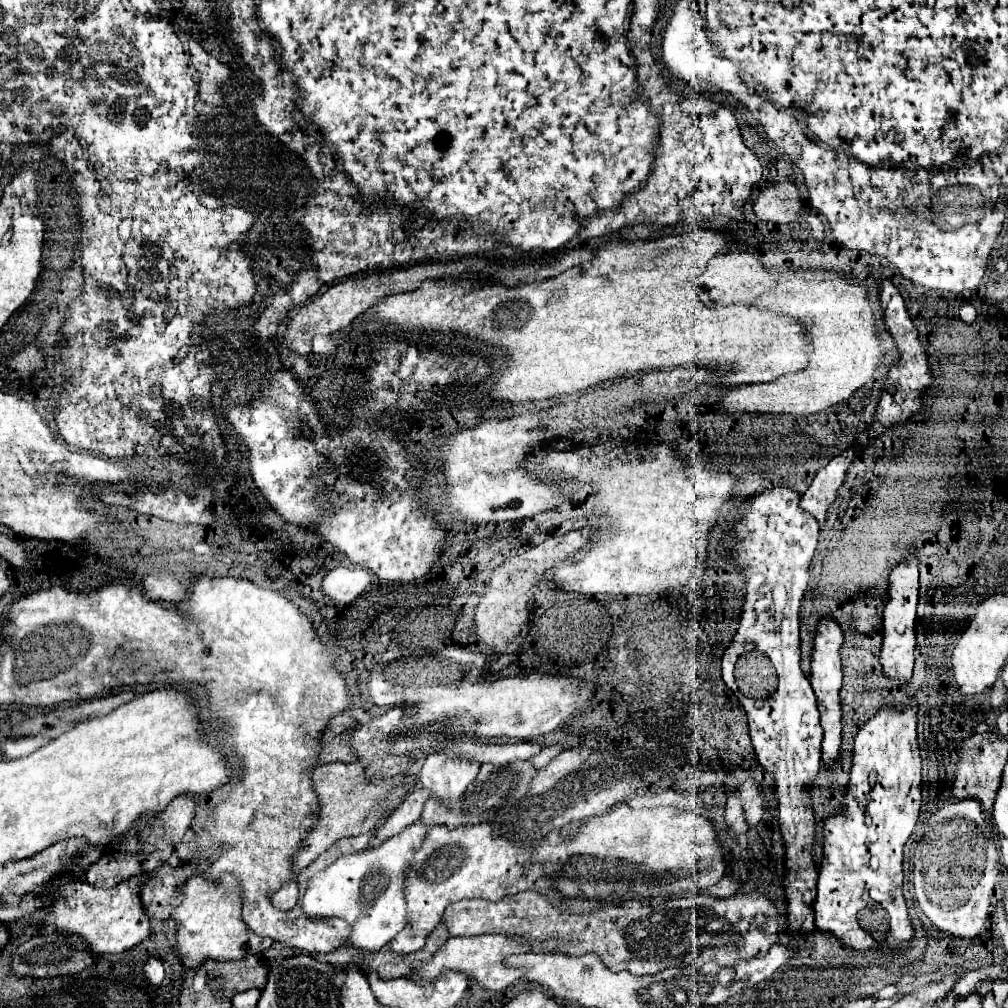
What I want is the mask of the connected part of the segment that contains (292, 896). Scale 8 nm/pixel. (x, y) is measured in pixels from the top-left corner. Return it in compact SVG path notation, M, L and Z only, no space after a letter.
M294 880L288 882L284 888L280 888L276 894L272 894L272 904L280 910L290 910L296 906L296 902L298 902L298 888Z

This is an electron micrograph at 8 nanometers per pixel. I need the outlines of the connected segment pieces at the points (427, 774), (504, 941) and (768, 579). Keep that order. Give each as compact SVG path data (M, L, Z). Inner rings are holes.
M436 750L424 760L420 770L420 786L432 790L436 800L454 804L464 794L464 788L468 788L468 784L476 778L478 770L478 760L468 760L446 750Z
M482 934L476 938L450 938L436 954L430 962L426 962L424 966L414 970L416 978L436 978L442 974L442 970L460 970L466 976L472 976L482 988L486 990L504 990L510 984L514 984L518 978L524 976L522 968L512 968L508 964L504 964L506 956L512 954L524 954L530 952L530 944L526 940L522 940L520 936L506 936L506 934Z
M786 486L764 490L762 494L742 504L740 508L742 520L736 524L734 534L726 538L728 548L736 550L736 556L734 556L736 562L746 566L746 574L748 574L746 596L744 596L744 614L742 614L740 628L762 628L760 652L764 652L770 658L778 674L778 688L766 700L756 700L750 696L736 696L736 698L740 700L740 704L744 706L748 714L748 728L752 736L752 746L756 750L756 758L774 780L774 790L778 798L778 820L780 820L784 842L786 842L788 874L786 874L784 884L786 884L786 896L788 896L788 932L790 936L814 930L812 902L816 898L818 872L810 856L812 842L814 842L814 812L810 808L810 788L812 788L812 782L816 780L816 774L820 768L820 756L822 756L822 726L820 726L820 714L816 708L816 696L810 686L810 680L800 670L800 620L798 620L798 610L800 610L802 596L806 592L810 562L814 558L816 540L820 532L818 532L816 520L810 514L804 514L804 510L800 510L798 500L800 500L798 492Z

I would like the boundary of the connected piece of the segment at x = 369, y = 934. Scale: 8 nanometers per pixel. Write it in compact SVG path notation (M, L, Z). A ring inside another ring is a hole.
M416 820L380 846L344 856L326 870L314 874L308 880L308 888L302 898L304 912L310 918L344 918L352 926L352 934L348 938L350 946L372 952L380 950L406 926L406 876L414 862L414 852L422 846L428 830L430 826Z

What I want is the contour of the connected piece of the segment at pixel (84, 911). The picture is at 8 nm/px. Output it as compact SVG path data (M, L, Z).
M136 876L110 890L100 890L90 886L88 882L80 882L78 894L74 884L74 896L72 898L66 896L64 900L54 902L54 906L50 908L52 914L46 926L52 924L58 930L80 934L90 944L90 950L96 954L118 954L118 952L130 950L152 934L148 914L144 912L144 906L140 900L140 888L146 880L148 880L146 876Z

